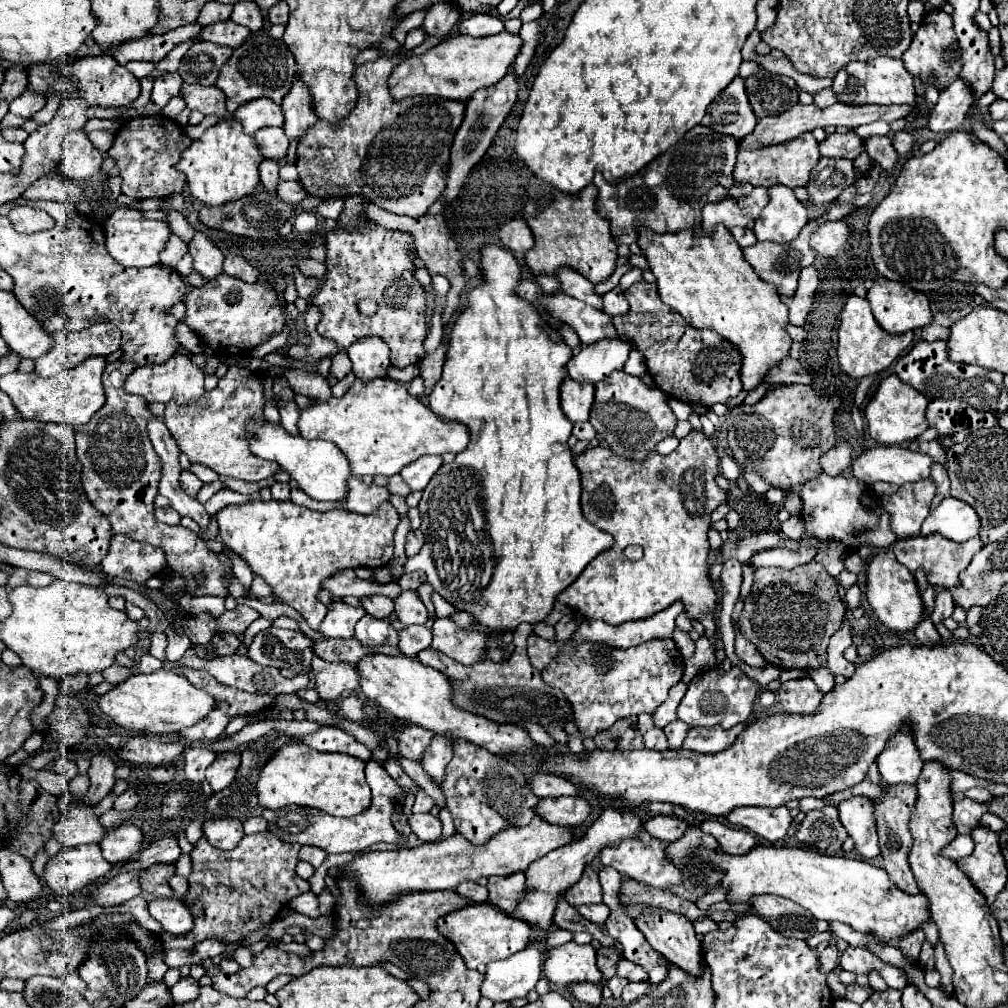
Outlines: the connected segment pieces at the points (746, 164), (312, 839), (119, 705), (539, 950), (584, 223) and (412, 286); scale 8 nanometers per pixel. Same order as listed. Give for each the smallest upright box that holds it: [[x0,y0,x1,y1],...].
[[734,133,820,187],[262,761,406,853],[100,669,216,733],[482,927,572,1003],[524,177,616,283],[312,195,428,367]]

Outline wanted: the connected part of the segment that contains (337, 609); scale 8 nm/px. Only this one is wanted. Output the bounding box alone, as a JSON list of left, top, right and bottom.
[318,599,362,637]

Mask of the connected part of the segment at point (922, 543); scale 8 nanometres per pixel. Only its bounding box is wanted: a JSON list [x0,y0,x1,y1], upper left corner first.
[892,535,982,589]

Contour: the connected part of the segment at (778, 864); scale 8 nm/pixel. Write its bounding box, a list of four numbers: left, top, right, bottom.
[696,847,932,943]

